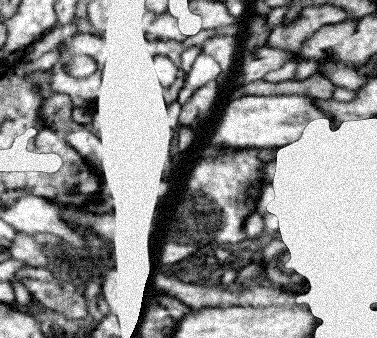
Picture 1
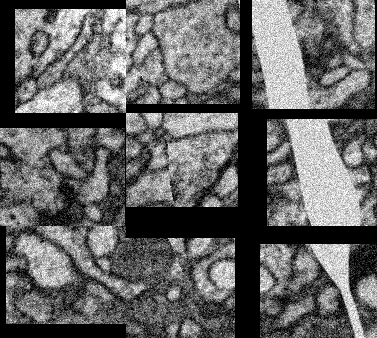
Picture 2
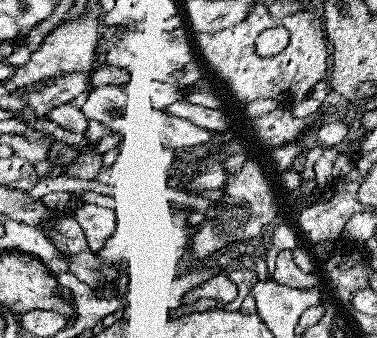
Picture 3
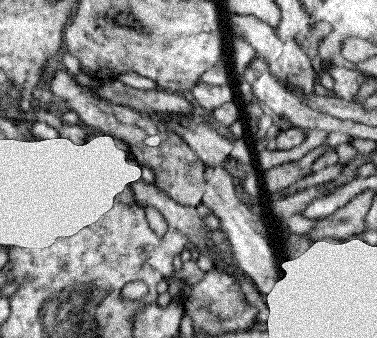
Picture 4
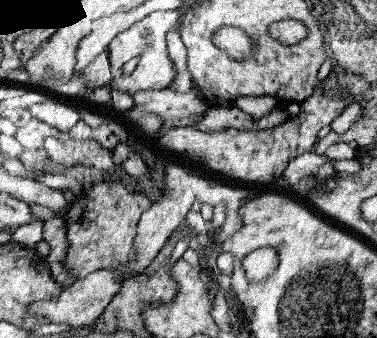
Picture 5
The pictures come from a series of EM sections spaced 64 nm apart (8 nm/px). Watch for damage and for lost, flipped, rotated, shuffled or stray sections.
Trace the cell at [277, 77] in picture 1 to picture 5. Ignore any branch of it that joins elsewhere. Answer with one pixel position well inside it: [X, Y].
[258, 108]

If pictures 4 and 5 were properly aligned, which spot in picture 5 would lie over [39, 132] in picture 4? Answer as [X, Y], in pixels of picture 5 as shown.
[346, 148]

